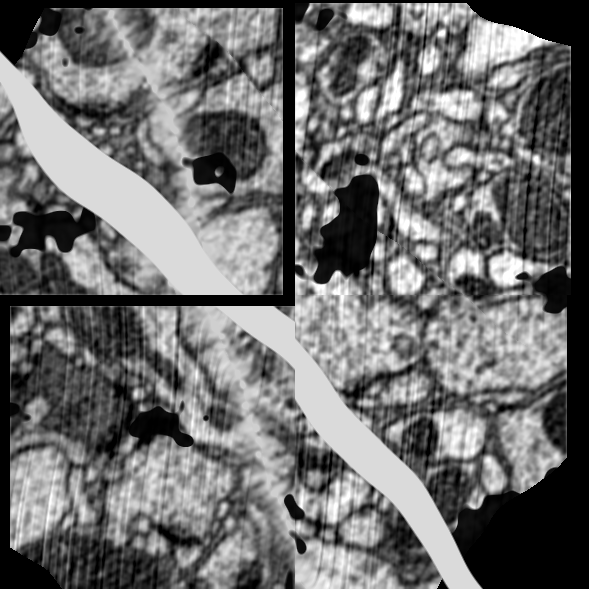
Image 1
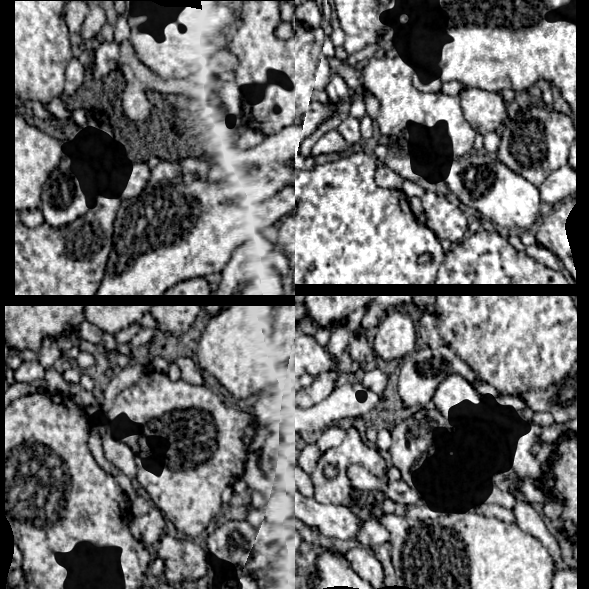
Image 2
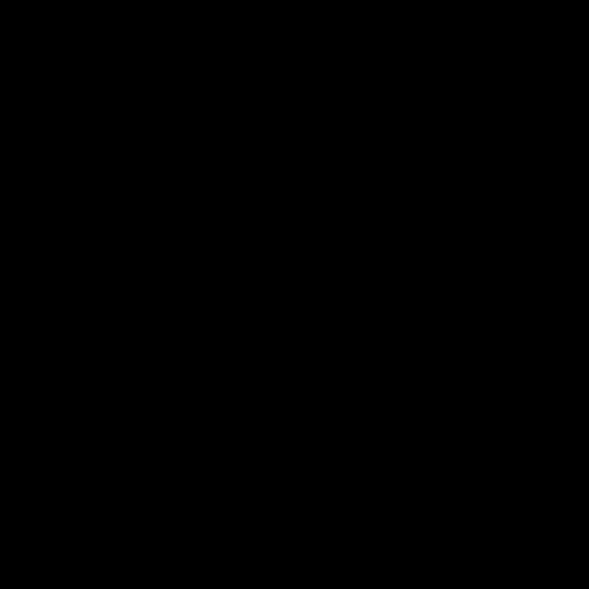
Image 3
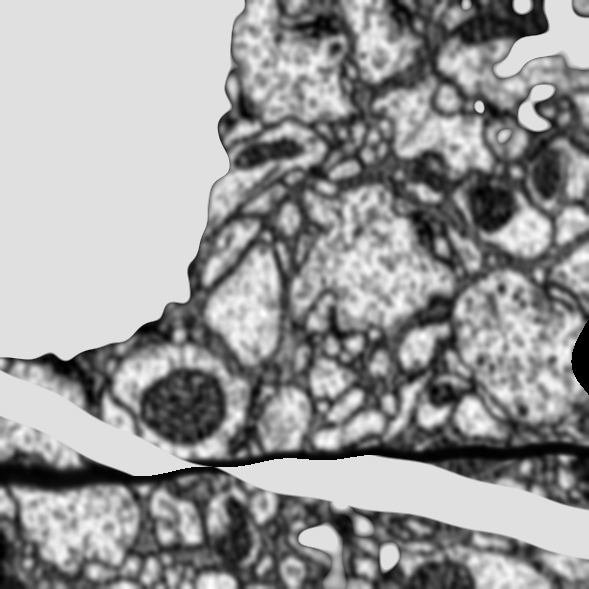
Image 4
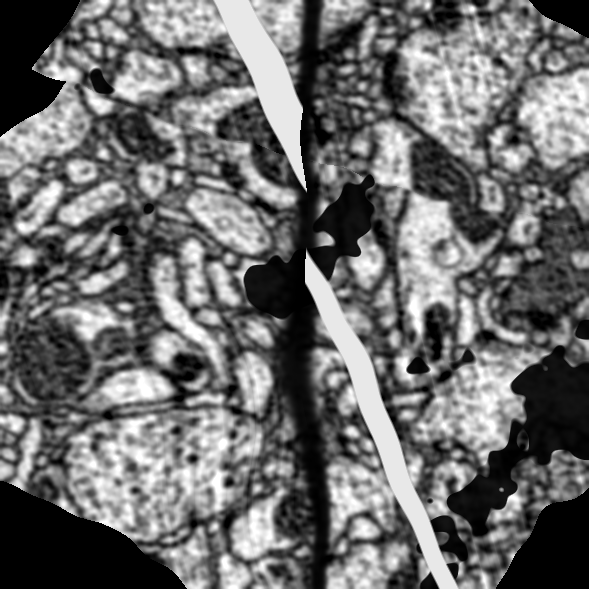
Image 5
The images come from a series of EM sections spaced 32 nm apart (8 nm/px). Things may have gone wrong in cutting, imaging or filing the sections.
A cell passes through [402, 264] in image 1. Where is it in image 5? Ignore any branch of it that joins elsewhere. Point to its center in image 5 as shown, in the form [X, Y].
[251, 371]

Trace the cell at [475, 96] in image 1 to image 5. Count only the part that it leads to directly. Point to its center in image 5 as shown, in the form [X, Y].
[95, 201]

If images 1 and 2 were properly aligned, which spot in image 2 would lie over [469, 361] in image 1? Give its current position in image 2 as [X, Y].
[489, 271]

